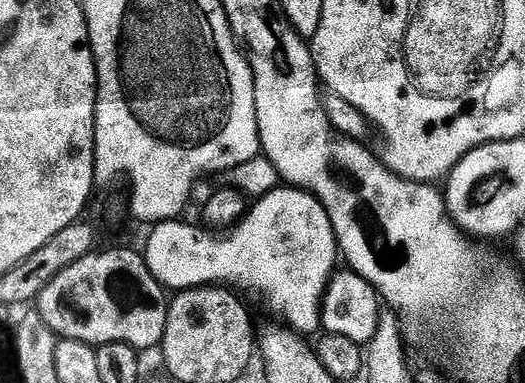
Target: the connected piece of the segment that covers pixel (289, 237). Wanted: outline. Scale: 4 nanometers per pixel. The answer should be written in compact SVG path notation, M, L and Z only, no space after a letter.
M280 186L271 188L267 194L261 196L255 202L257 204L253 208L251 206L233 226L235 229L227 239L219 240L214 235L204 235L200 228L186 225L178 219L155 224L146 243L146 251L144 250L148 270L155 275L156 281L172 291L213 285L238 285L242 289L264 293L269 295L276 306L281 307L287 319L285 322L295 331L302 335L320 331L324 296L337 268L336 259L338 261L340 257L337 237L326 209L316 196L297 186Z

